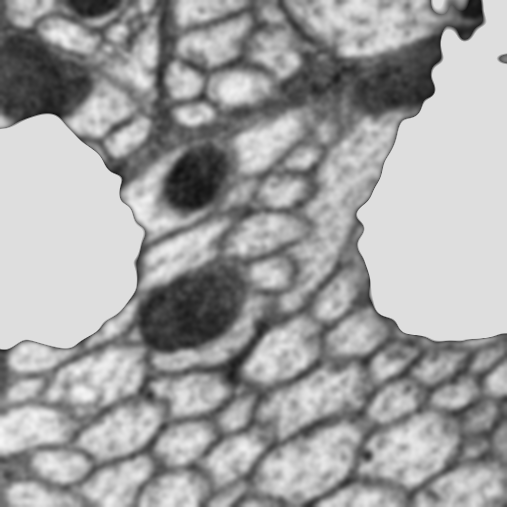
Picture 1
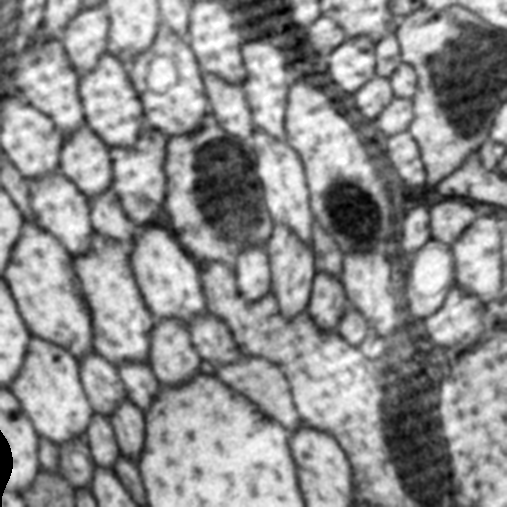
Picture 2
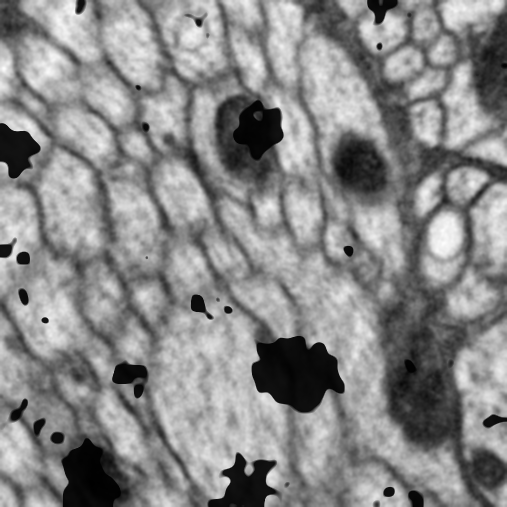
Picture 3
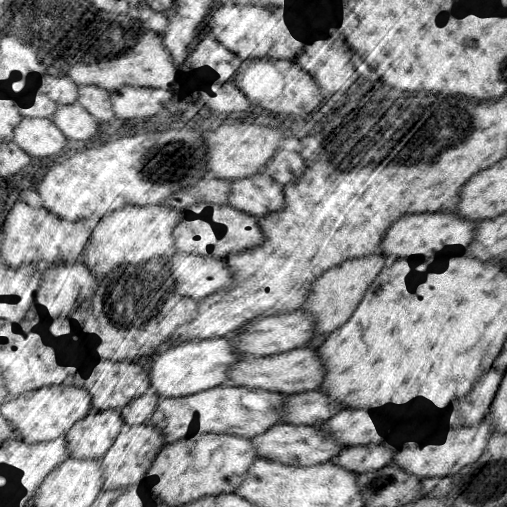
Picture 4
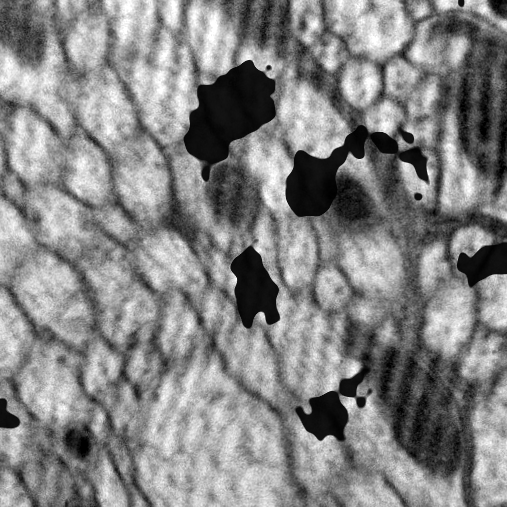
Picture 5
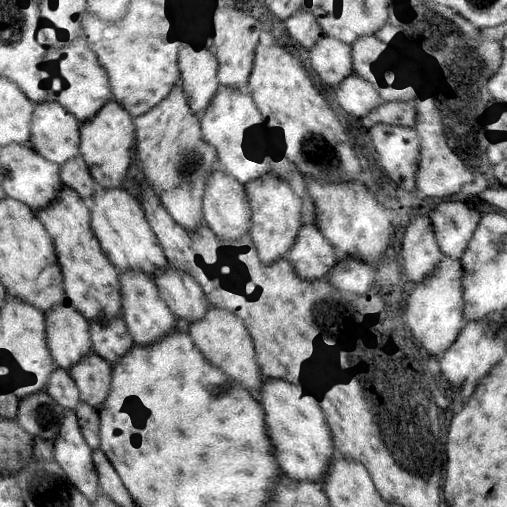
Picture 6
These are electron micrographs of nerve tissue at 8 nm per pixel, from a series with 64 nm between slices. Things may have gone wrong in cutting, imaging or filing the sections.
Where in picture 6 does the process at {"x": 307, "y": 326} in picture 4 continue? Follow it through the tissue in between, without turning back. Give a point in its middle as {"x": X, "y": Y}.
{"x": 184, "y": 295}

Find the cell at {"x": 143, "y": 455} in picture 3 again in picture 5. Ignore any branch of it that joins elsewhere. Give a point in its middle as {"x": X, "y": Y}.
{"x": 110, "y": 494}

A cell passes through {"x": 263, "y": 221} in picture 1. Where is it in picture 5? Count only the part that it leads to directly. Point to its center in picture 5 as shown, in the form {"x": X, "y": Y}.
{"x": 298, "y": 255}

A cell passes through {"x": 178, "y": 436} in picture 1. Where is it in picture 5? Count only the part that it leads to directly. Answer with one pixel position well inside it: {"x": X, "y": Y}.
{"x": 86, "y": 171}

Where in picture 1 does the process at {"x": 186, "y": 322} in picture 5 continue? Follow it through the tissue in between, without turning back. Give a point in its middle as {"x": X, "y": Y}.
{"x": 364, "y": 330}

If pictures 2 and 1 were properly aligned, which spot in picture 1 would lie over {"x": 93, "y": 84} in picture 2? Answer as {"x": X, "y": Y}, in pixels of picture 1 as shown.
{"x": 100, "y": 454}

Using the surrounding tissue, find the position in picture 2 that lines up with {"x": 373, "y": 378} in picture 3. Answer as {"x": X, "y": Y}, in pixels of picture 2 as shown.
{"x": 364, "y": 420}

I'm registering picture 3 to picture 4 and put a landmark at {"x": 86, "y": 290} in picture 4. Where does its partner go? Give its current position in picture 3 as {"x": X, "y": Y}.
{"x": 246, "y": 76}

